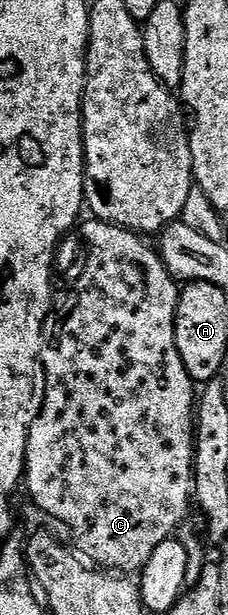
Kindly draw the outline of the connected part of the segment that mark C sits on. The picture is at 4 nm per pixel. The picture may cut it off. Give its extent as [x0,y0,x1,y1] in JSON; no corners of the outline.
[24,221,198,575]

